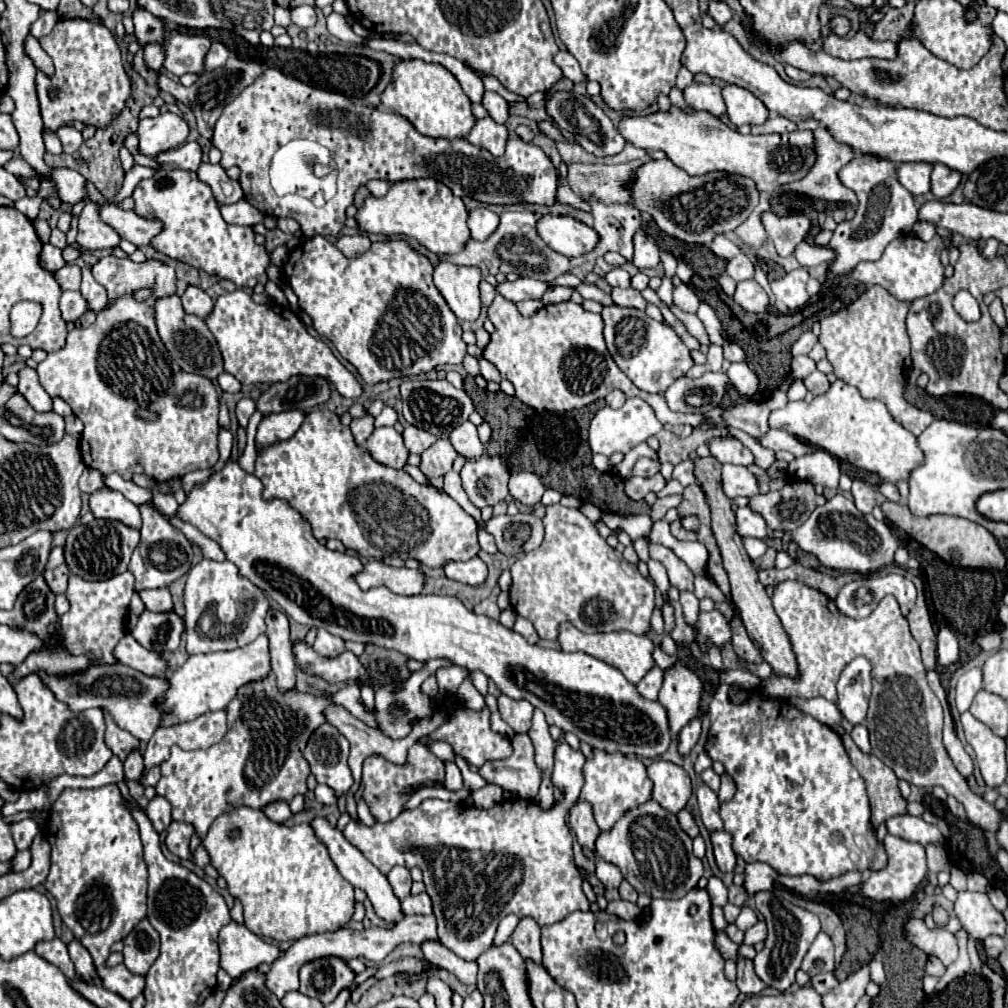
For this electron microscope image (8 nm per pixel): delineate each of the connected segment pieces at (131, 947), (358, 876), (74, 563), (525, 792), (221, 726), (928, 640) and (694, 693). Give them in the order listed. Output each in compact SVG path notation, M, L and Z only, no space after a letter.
M148 919L140 921L128 937L124 937L124 965L138 975L146 975L152 963L160 955L160 937L156 935L154 927Z
M314 819L314 821L312 821L312 827L314 827L314 831L316 831L316 837L328 847L330 857L332 857L332 861L336 863L338 871L342 873L342 877L344 877L346 881L350 881L354 887L360 887L360 889L368 895L368 899L370 899L370 903L372 903L372 907L374 907L374 911L376 911L376 915L378 915L380 919L384 919L386 923L390 923L390 925L400 923L400 921L404 919L404 911L402 911L400 899L394 895L394 891L392 891L392 887L390 887L386 875L382 875L380 869L374 867L356 847L352 847L352 845L344 839L344 835L342 835L338 829L330 827L326 819Z
M94 519L88 525L78 525L70 529L68 541L64 545L66 563L74 575L80 575L88 581L104 581L112 575L124 573L128 569L128 561L132 551L140 541L140 531L132 529L120 521L112 519Z
M526 733L511 740L513 753L510 759L500 763L486 763L480 767L480 775L488 783L500 785L504 791L518 791L522 799L532 801L542 783L542 771L534 763L534 747Z
M224 709L208 711L192 721L160 727L154 733L154 737L148 741L148 747L144 751L144 773L138 783L142 785L146 773L168 759L172 745L178 745L182 749L206 749L220 743L226 731L228 731L228 723Z
M912 576L912 581L917 589L917 599L914 609L906 615L906 621L910 623L910 631L912 631L914 639L920 643L922 659L924 659L926 669L934 669L937 662L936 632L934 631L931 616L925 601L922 580L916 576Z
M674 663L664 671L664 683L658 701L664 703L668 711L668 721L674 735L678 735L678 731L688 721L702 717L702 709L700 709L702 691L704 687L698 675L692 673L682 663Z

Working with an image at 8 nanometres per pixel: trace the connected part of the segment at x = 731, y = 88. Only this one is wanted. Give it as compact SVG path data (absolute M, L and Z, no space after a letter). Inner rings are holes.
M726 85L722 89L726 107L728 107L728 119L740 127L740 125L762 125L768 119L768 109L766 105L748 89L738 87L738 85Z

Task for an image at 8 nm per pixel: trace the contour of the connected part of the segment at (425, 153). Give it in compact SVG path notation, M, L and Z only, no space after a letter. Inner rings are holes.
M266 67L260 77L254 79L252 85L248 85L232 103L224 107L222 117L218 119L214 127L214 137L212 145L222 153L220 165L224 169L238 165L240 167L240 185L244 191L244 197L250 205L254 205L258 211L270 217L292 217L300 223L302 235L306 239L322 235L338 235L340 229L344 227L346 221L346 209L354 201L354 193L360 185L366 185L370 179L384 179L390 183L398 181L408 181L408 179L420 179L420 177L432 177L436 181L442 181L452 189L454 195L458 197L474 197L482 203L538 203L538 205L552 205L556 201L556 169L550 163L550 159L542 153L540 147L532 143L524 143L520 137L512 135L506 145L506 153L502 157L492 157L488 151L472 145L466 139L432 139L422 133L418 133L408 119L404 119L398 113L392 111L382 111L372 105L364 103L354 103L350 97L342 93L332 93L324 91L318 87L310 87L294 77L286 77L282 71L274 67ZM292 139L310 139L318 141L336 159L338 165L338 193L324 205L324 207L314 207L310 199L304 197L294 197L294 195L284 195L278 197L274 189L270 187L268 179L268 167L272 161L272 155L286 145Z

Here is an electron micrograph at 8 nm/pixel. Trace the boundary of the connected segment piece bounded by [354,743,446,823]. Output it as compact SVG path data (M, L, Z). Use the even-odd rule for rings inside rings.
M412 745L408 749L408 759L406 765L396 765L388 759L384 759L382 755L370 755L364 759L364 773L362 773L362 783L356 791L356 801L364 799L366 805L370 807L370 813L374 815L374 819L378 819L380 823L388 823L392 819L396 819L402 811L404 805L408 803L408 799L422 787L426 787L426 781L444 781L444 763L434 757L434 753L428 751L428 747L424 745ZM406 787L410 787L412 791L406 793Z

